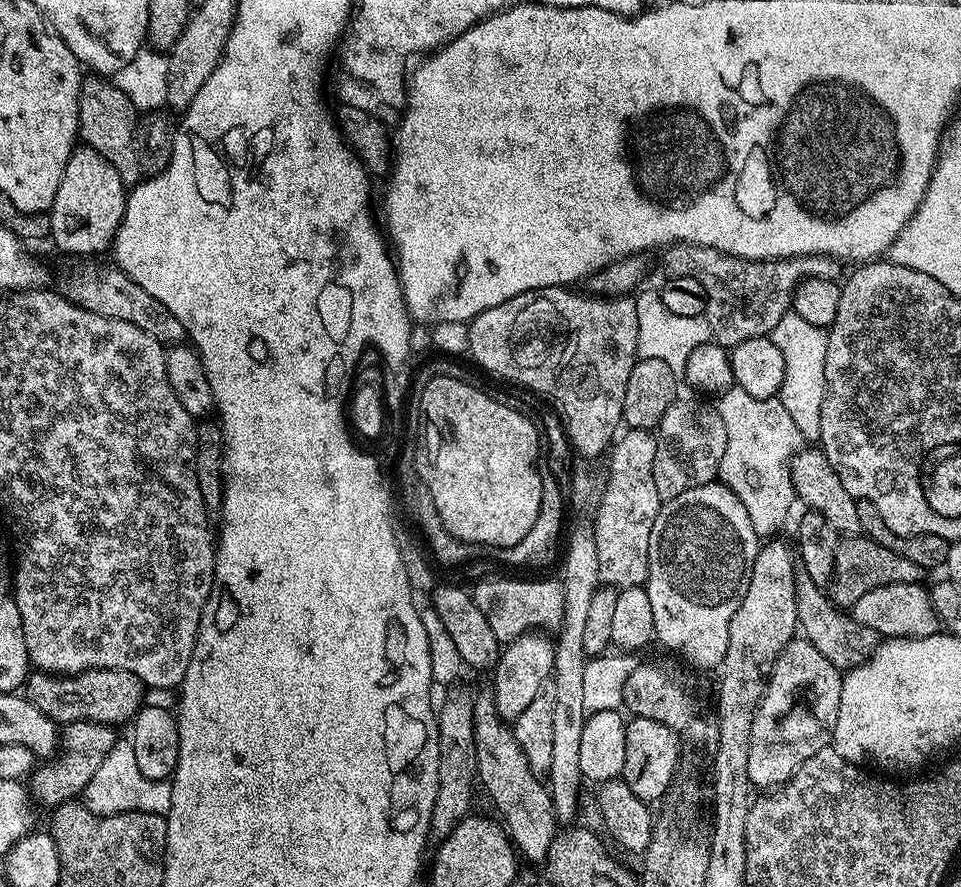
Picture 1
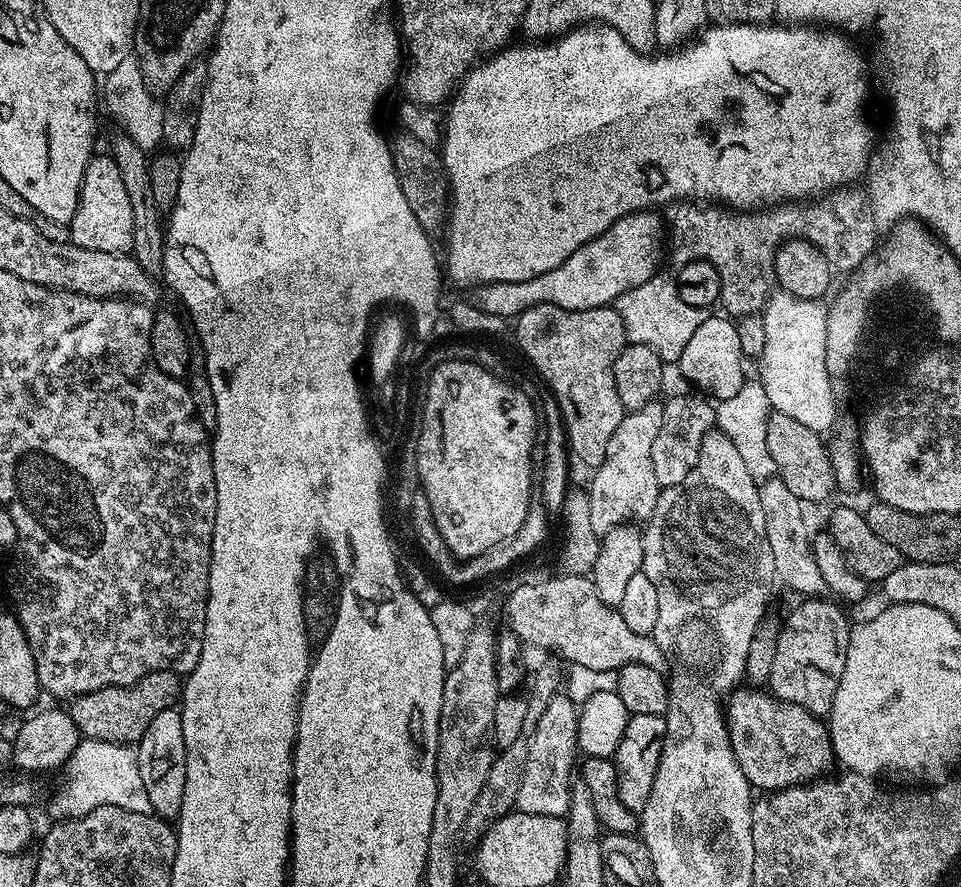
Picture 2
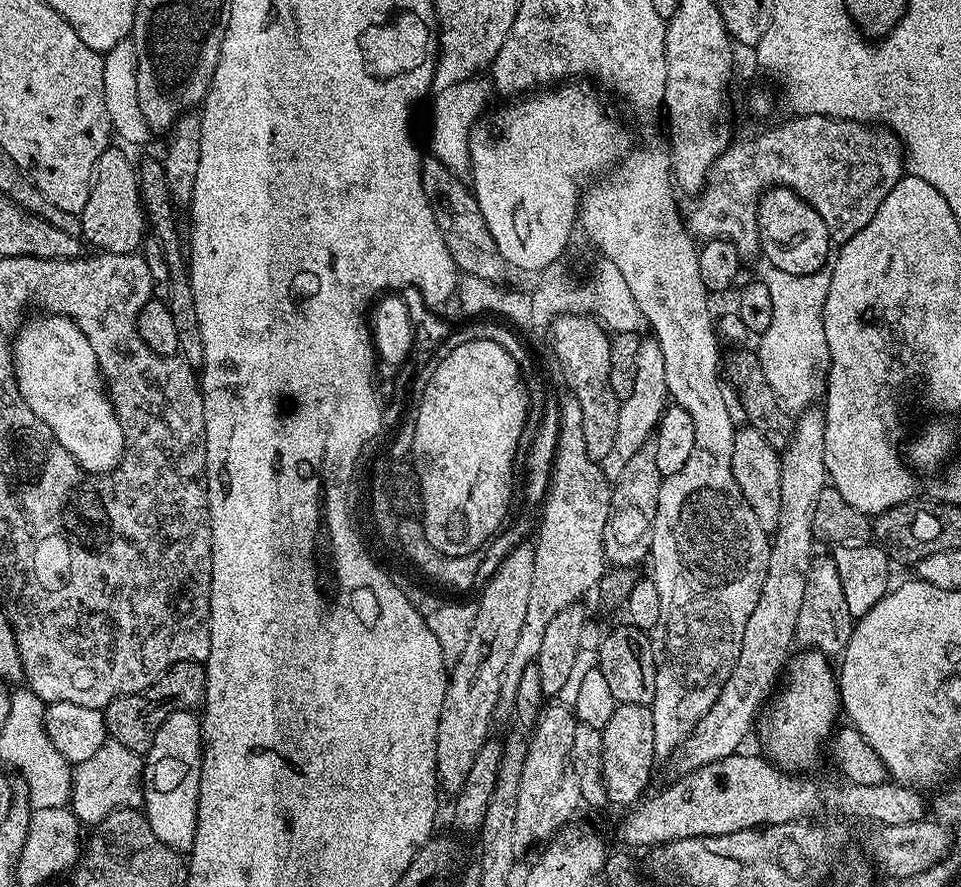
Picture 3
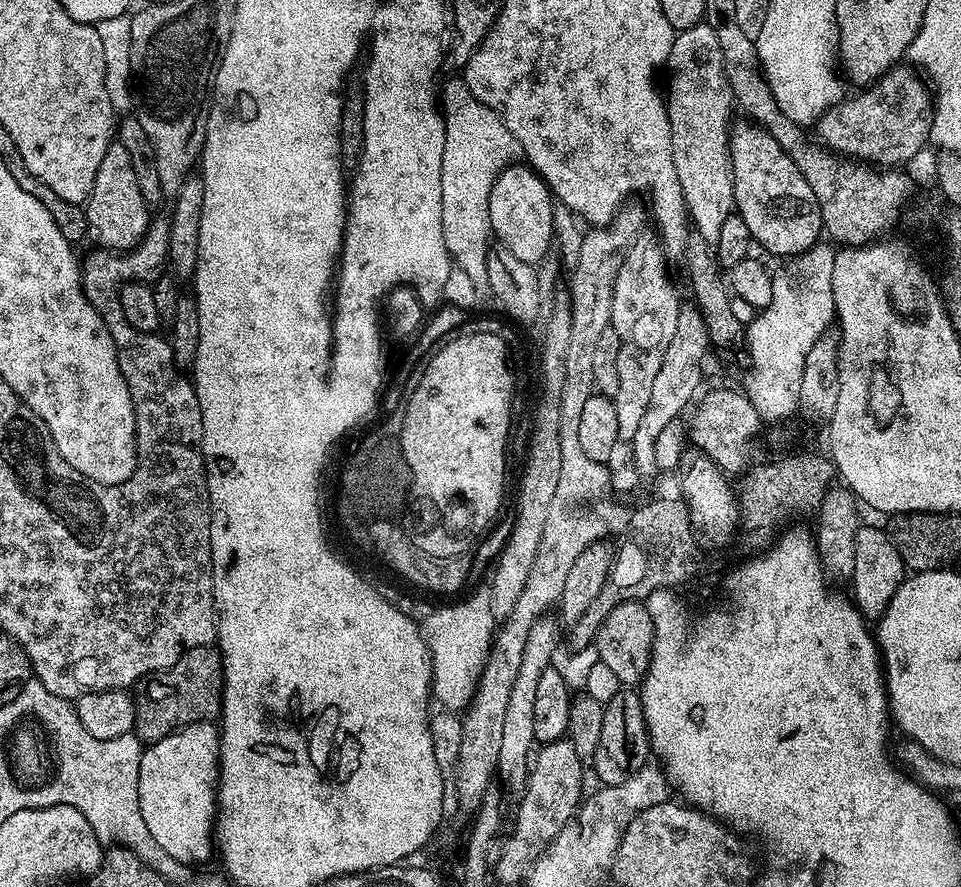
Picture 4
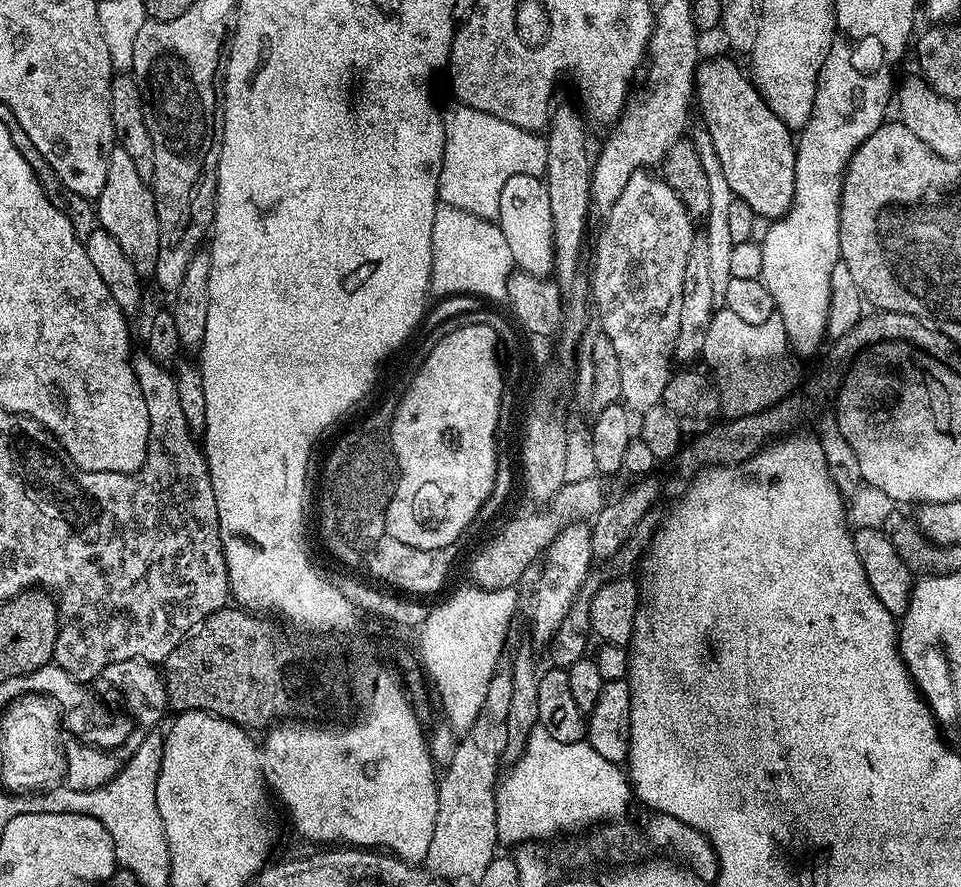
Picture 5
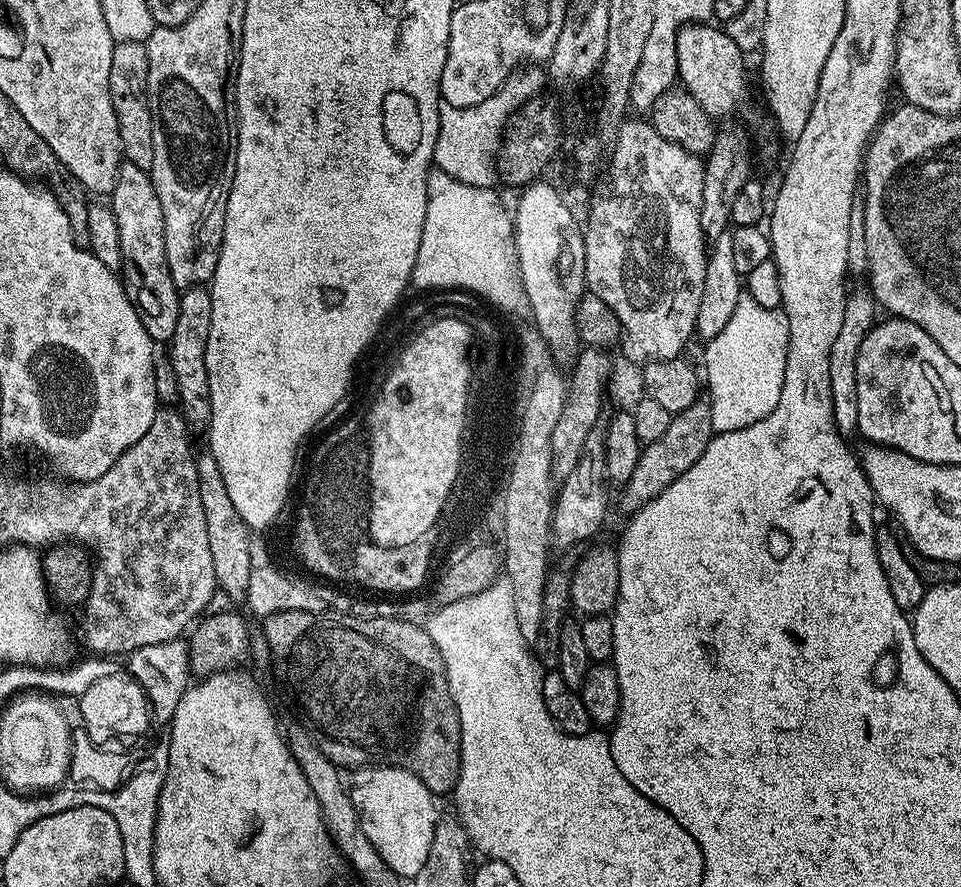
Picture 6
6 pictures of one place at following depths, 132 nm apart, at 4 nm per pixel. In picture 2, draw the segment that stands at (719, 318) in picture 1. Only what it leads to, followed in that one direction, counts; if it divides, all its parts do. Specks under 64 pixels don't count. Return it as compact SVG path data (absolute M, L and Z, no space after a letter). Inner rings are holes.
M836 190L815 201L816 208L808 206L776 206L768 210L725 210L720 206L705 206L700 202L684 202L672 216L670 222L670 254L673 265L689 264L695 260L710 262L718 270L720 279L719 303L724 304L723 311L729 317L755 316L768 303L768 297L774 288L774 261L776 250L781 244L793 239L809 240L817 244L822 254L837 273L851 274L860 267L867 256L878 247L878 229L871 207L864 208L866 196L863 191Z

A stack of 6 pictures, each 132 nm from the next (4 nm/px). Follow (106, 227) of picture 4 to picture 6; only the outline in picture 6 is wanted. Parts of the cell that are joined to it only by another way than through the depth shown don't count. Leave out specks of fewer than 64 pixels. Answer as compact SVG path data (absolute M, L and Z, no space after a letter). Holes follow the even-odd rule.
M121 163L116 185L110 194L110 206L114 210L114 218L118 218L118 242L122 242L120 272L126 294L153 342L171 341L174 325L178 323L181 289L176 287L174 278L170 278L162 202L158 202L151 175L138 166Z

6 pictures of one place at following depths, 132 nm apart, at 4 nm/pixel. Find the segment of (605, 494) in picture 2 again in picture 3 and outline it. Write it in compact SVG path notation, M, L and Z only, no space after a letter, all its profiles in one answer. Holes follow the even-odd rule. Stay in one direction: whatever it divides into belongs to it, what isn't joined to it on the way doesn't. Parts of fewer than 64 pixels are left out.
M655 338L641 339L638 346L638 362L634 370L634 390L630 390L630 398L620 402L618 410L618 434L614 438L614 446L610 454L602 461L605 476L609 481L615 482L622 470L638 454L642 445L649 443L650 437L655 433L656 426L660 422L660 415L669 407L670 397L666 386L666 366L662 362L662 350Z

